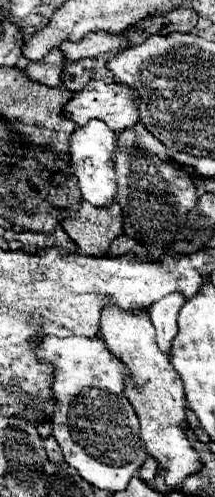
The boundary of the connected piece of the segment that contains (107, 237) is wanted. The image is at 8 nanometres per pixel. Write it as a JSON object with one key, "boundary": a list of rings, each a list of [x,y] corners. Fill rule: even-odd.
{"boundary":[[[81,201],[73,217],[61,221],[65,233],[77,243],[81,255],[103,257],[115,237],[123,233],[121,207],[113,201],[109,207],[95,207]]]}

